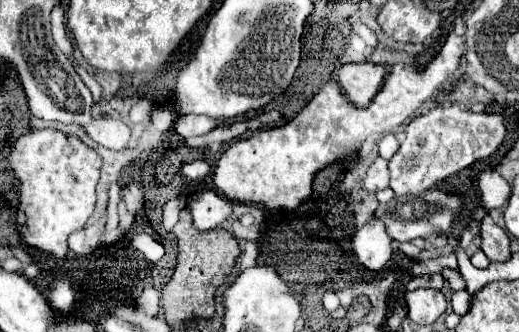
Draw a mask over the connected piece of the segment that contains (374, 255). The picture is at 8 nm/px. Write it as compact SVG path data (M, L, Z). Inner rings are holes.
M372 215L362 229L358 229L352 245L356 261L370 269L370 271L382 271L384 265L394 255L394 239L388 235L382 219Z

